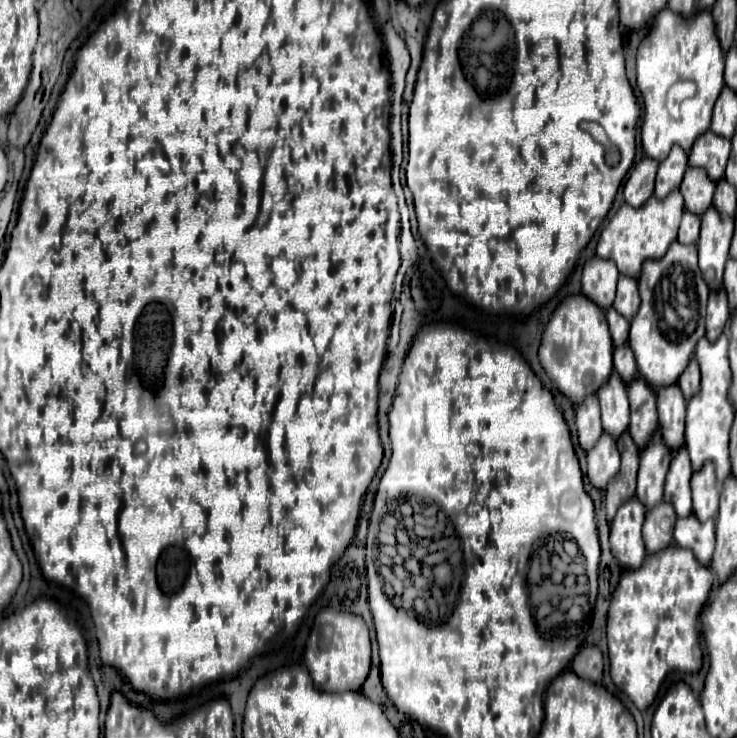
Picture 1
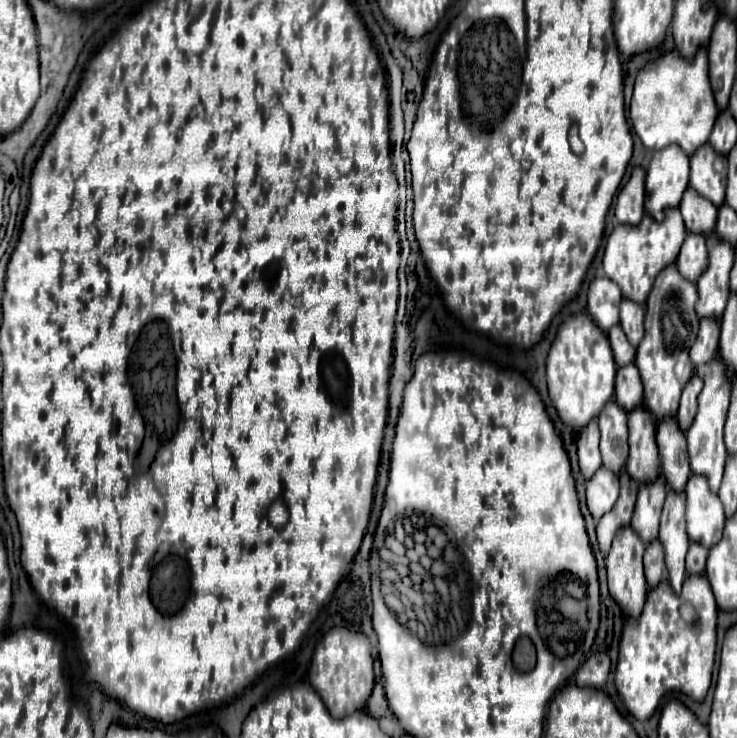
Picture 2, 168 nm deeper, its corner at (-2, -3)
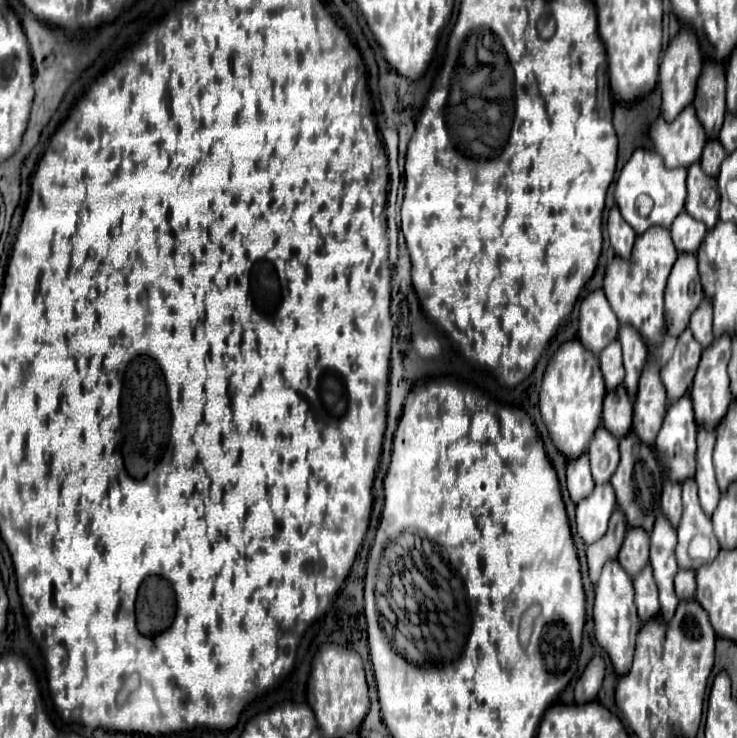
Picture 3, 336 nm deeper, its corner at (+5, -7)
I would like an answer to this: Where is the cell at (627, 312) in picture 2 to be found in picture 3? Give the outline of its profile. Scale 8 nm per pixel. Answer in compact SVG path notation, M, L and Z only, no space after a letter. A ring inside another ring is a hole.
M620 327L618 341L624 351L624 367L626 367L624 387L628 395L634 399L638 393L640 375L648 361L648 347L644 347L644 341L640 339L640 335L636 335L636 331L628 331L628 327Z

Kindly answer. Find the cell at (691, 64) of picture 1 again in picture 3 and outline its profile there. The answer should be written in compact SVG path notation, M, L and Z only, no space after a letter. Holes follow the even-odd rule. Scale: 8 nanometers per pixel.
M686 107L672 123L664 123L658 113L658 119L650 129L650 139L654 149L660 151L664 165L670 169L688 169L698 163L706 145L704 131L700 131L700 123L696 123L696 111L692 111L692 107Z

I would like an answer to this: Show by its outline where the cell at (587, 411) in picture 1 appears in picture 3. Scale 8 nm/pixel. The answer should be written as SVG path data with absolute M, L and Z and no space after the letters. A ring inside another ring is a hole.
M580 455L580 459L572 459L572 463L568 463L568 493L570 499L574 503L582 501L584 497L588 497L594 491L594 479L590 473L590 465L588 465L588 455Z

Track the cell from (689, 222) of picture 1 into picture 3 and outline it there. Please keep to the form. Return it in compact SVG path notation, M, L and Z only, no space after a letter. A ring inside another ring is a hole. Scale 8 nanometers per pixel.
M678 255L666 285L666 331L670 337L678 337L690 321L690 315L698 309L704 293L698 277L698 263L694 255Z

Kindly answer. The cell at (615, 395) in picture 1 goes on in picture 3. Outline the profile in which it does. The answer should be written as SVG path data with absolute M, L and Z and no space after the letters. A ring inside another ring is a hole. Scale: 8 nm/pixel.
M600 427L600 431L596 431L596 435L588 447L588 457L590 457L592 477L594 477L596 485L608 483L620 461L618 439L612 433L608 433L604 427Z

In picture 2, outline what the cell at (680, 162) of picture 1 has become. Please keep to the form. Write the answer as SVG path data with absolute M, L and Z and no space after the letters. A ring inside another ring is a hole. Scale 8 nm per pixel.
M679 145L653 155L645 177L645 211L663 219L663 209L677 207L689 183L689 157Z

